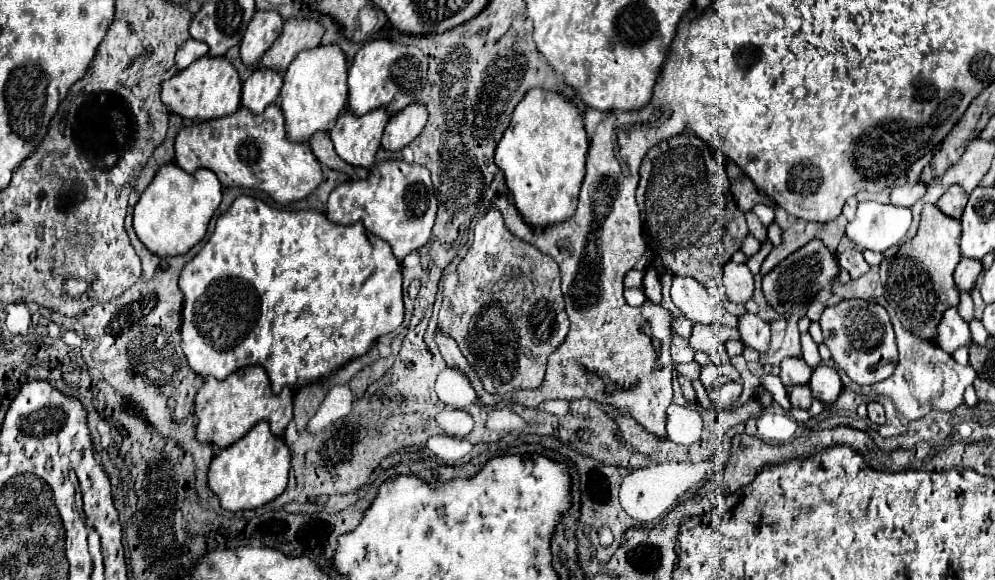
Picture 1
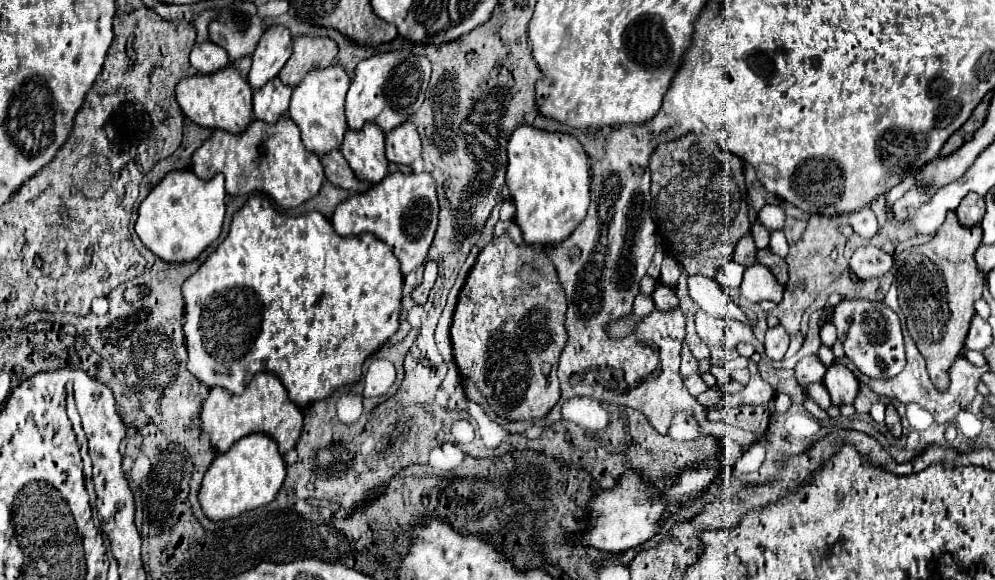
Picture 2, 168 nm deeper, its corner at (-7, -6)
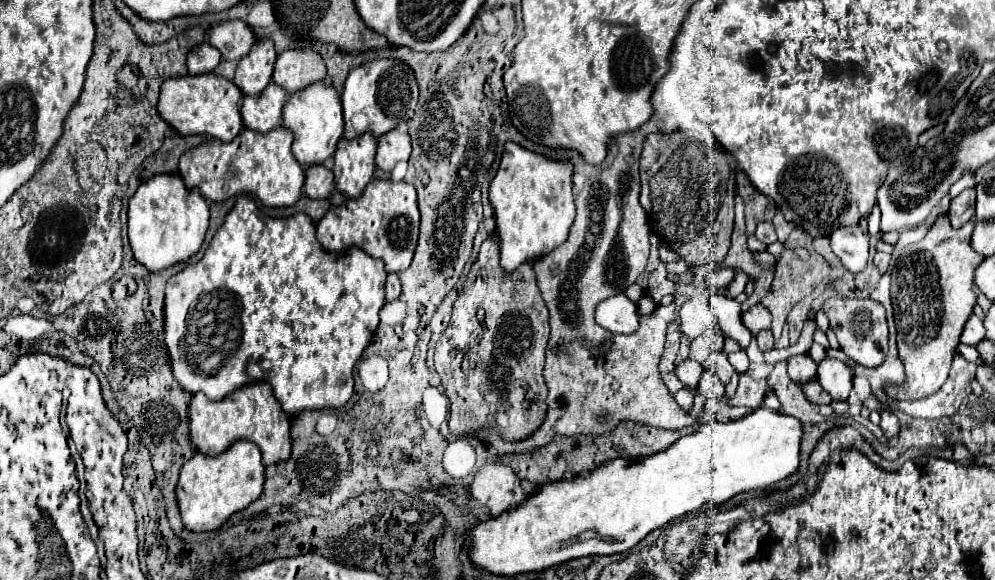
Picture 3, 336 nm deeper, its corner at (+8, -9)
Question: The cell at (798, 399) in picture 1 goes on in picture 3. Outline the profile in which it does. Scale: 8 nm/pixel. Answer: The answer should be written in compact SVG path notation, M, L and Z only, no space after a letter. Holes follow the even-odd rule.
M810 380L806 384L802 384L802 390L806 394L806 398L812 402L812 404L830 404L832 398L818 386L816 380Z

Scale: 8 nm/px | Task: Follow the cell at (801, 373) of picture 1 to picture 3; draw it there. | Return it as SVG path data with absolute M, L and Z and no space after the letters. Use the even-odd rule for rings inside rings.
M800 354L800 356L792 356L788 358L788 376L794 382L808 382L816 378L816 362L808 356L808 354Z

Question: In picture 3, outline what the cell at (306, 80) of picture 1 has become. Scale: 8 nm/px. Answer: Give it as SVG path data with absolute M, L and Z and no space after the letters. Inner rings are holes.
M316 82L304 90L290 94L282 110L282 124L294 132L294 156L302 166L322 164L336 150L336 142L342 136L342 104L336 88L330 82Z

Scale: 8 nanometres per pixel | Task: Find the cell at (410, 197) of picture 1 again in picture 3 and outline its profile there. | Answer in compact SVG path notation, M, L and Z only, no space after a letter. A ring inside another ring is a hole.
M372 180L360 198L348 198L342 206L332 206L324 218L318 222L318 240L324 250L338 252L348 246L358 246L364 252L368 252L374 258L384 260L386 272L402 272L410 266L416 242L418 242L418 202L416 202L416 190L408 182L392 182L392 180Z

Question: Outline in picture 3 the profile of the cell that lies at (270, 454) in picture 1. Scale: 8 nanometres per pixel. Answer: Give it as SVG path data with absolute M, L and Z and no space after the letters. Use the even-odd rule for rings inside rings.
M238 440L218 456L204 456L196 452L182 466L180 480L176 486L184 526L194 532L220 528L234 512L248 508L262 494L262 486L264 486L264 464L256 444L248 440Z

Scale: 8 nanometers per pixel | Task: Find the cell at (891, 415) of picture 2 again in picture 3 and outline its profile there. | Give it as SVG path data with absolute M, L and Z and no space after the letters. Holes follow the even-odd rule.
M884 408L884 410L880 410L880 428L882 428L882 432L886 434L886 438L892 438L892 436L896 436L898 434L898 430L900 430L900 424L898 424L898 418L888 410L888 408Z

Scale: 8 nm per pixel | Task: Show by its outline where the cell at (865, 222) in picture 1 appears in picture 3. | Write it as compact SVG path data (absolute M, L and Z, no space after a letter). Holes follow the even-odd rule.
M962 174L962 176L952 184L952 188L950 188L950 192L948 192L948 198L956 198L962 190L974 188L974 186L976 186L976 174Z

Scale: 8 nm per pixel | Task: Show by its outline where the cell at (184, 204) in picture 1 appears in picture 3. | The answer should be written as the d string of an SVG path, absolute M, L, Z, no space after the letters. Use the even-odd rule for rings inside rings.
M158 174L142 182L128 202L128 238L134 258L158 272L194 256L208 230L210 210L200 190L188 190L178 174Z

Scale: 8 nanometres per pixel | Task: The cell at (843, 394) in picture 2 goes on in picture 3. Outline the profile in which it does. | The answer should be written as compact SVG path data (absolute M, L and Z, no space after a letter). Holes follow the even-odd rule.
M824 358L818 364L816 380L832 396L834 402L844 402L852 390L852 370L840 360Z

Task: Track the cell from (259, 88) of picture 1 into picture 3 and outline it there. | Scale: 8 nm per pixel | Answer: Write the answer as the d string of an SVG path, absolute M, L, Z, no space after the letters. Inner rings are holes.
M270 82L260 94L242 98L244 126L258 132L268 132L282 124L282 106L286 102L286 90Z

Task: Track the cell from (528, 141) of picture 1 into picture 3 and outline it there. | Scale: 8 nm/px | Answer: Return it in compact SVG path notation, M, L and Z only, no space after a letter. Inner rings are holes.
M514 142L506 144L498 174L488 190L500 238L500 266L504 270L512 272L520 262L532 262L566 242L574 222L572 172L574 166L568 160L544 158Z

